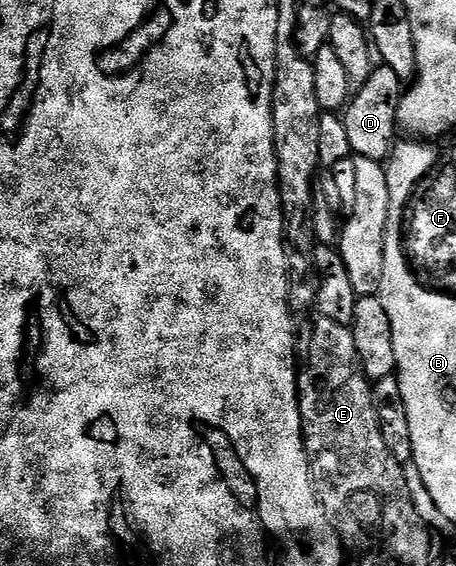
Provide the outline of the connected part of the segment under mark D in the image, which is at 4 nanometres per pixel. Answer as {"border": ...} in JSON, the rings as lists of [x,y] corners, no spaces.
{"border":[[[384,64],[375,65],[372,76],[363,86],[353,91],[344,110],[344,121],[348,132],[348,144],[359,158],[385,163],[394,152],[396,139],[400,134],[398,109],[402,103],[404,80]]]}

